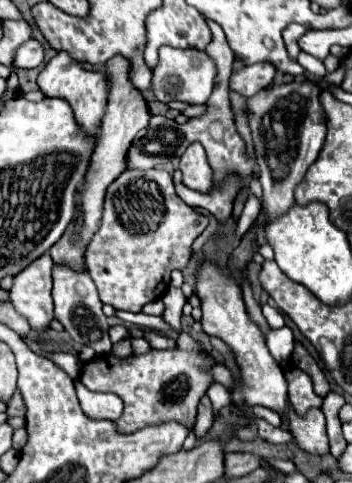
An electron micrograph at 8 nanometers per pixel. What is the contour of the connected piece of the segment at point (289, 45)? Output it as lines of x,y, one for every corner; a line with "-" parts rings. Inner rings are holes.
291,24
291,26
285,28
283,40
285,40
285,48
287,48
287,54
289,54
291,60
297,60
297,56
299,56
299,52
301,52
299,46
297,46
297,40
299,40
299,36
305,34
305,32
307,32
307,28
305,28
305,26
299,26
299,24

